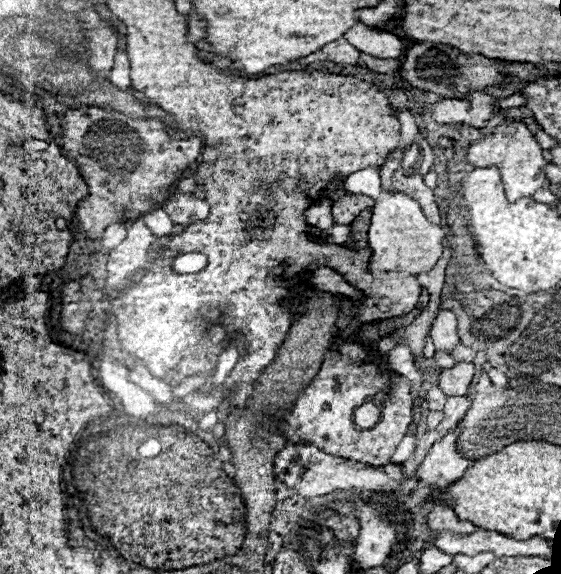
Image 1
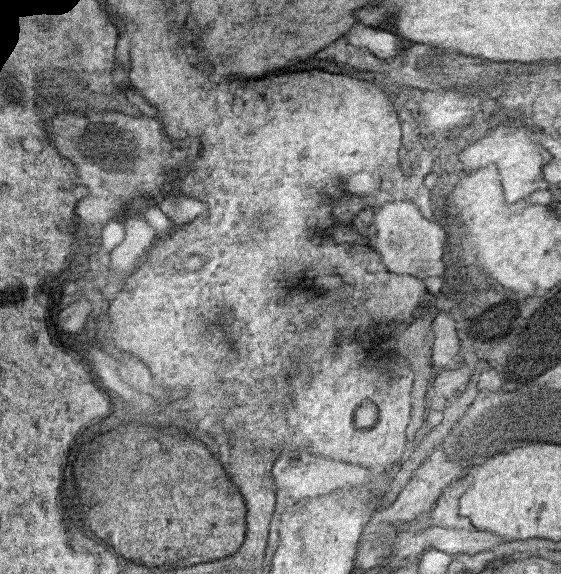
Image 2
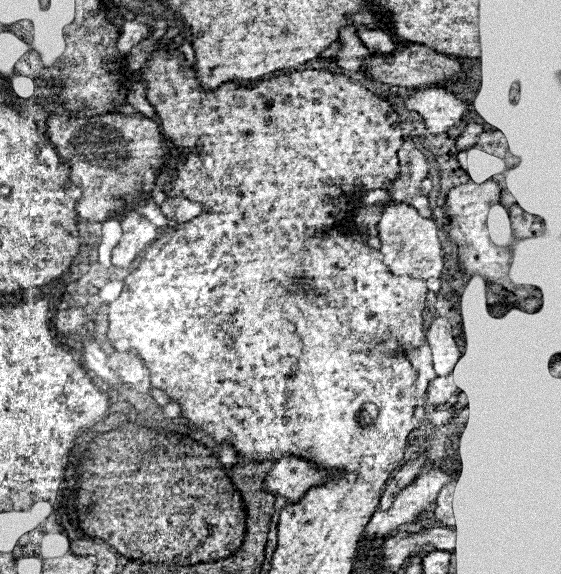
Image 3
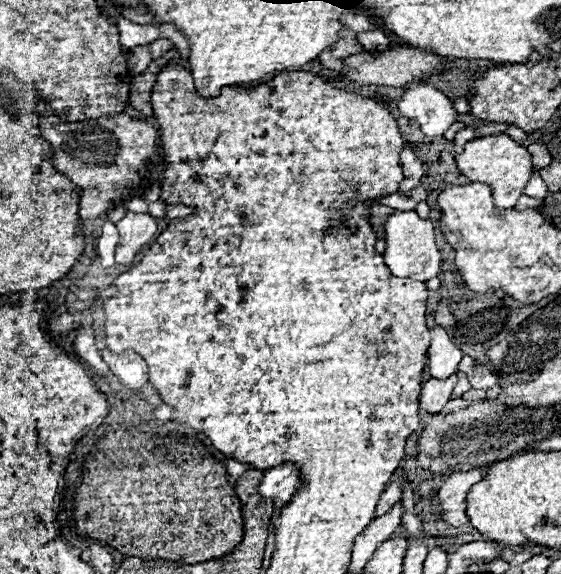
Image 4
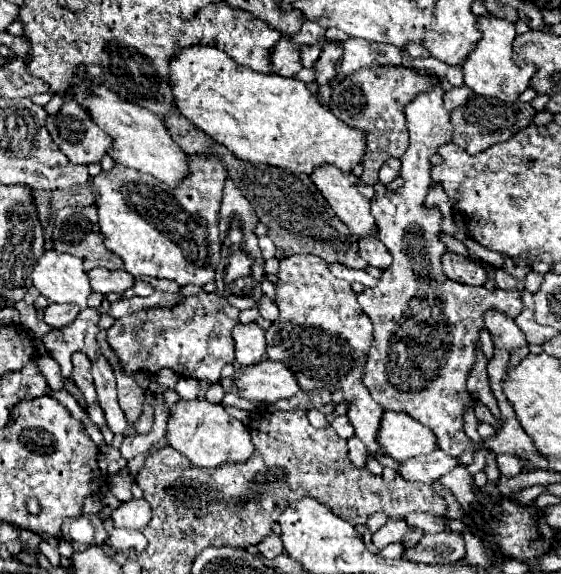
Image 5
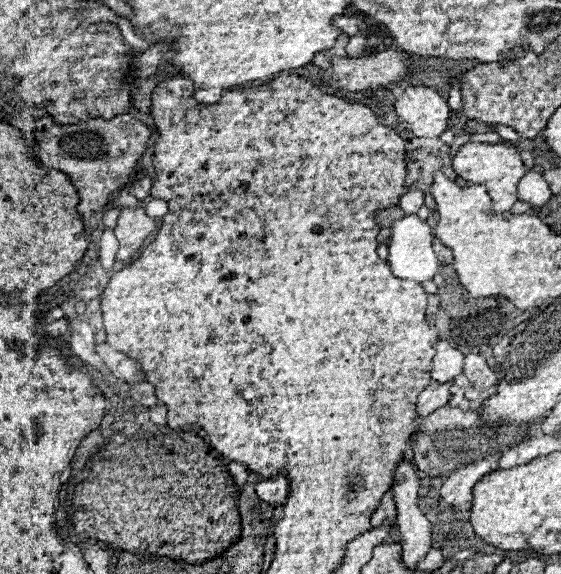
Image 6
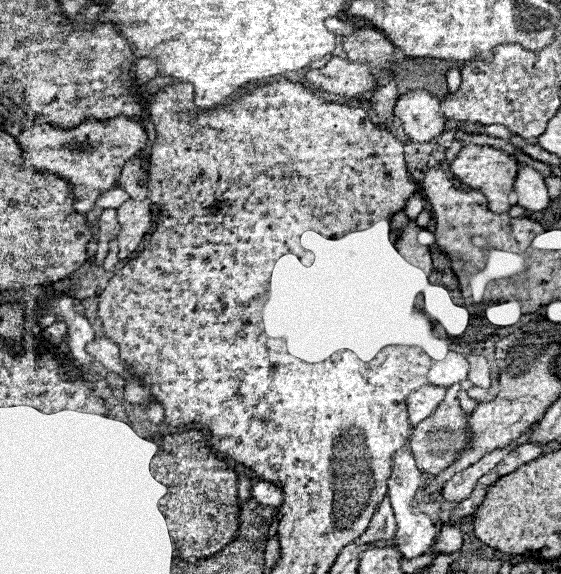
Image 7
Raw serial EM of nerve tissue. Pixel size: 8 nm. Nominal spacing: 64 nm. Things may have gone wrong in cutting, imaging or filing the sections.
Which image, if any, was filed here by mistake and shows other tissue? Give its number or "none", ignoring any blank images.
5

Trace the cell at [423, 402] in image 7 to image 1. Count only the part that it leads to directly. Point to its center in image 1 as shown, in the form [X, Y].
[453, 383]

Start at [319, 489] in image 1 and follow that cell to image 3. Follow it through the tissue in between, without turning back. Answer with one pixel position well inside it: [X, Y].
[293, 477]

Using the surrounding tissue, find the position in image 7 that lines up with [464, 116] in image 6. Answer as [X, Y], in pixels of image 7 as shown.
[464, 116]

